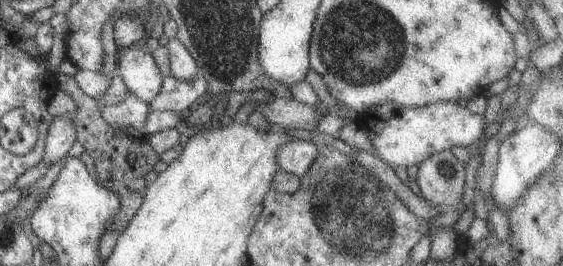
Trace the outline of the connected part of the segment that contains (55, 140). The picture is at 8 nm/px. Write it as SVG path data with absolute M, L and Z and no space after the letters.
M72 116L54 117L48 128L42 161L55 164L61 157L67 156L75 140L77 140L77 133Z

